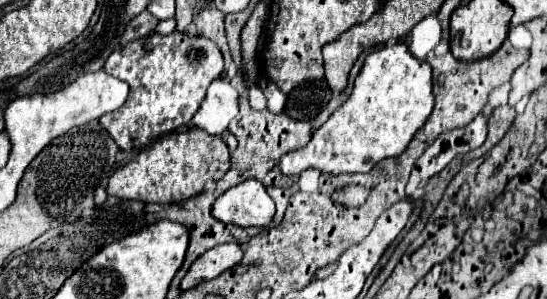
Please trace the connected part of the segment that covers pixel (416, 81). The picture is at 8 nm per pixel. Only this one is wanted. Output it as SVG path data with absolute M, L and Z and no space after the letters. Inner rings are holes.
M406 43L386 45L366 55L348 101L312 135L306 147L282 155L280 167L286 175L298 175L310 167L334 175L368 173L382 159L400 155L432 109L432 67L416 59Z

